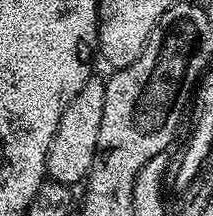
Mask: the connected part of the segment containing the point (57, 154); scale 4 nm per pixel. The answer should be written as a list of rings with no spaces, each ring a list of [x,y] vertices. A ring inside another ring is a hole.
[[[92,77],[86,82],[84,89],[80,89],[80,93],[72,97],[68,109],[64,109],[50,152],[46,155],[46,173],[55,183],[81,184],[89,176],[90,169],[98,157],[100,120],[104,118],[105,92],[105,82],[101,78],[98,80],[98,77]]]

